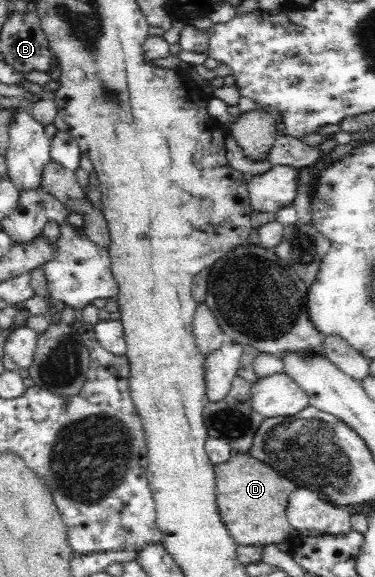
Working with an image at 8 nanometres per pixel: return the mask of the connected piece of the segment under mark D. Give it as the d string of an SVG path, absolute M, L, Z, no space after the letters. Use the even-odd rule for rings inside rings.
M231 451L231 456L227 462L214 464L213 470L217 484L216 503L218 511L223 524L233 537L235 544L239 546L267 546L279 544L279 542L283 542L284 540L293 541L292 526L289 524L289 519L286 516L287 498L297 488L291 480L279 476L279 473L275 469L257 460L257 458L250 454L237 451Z

